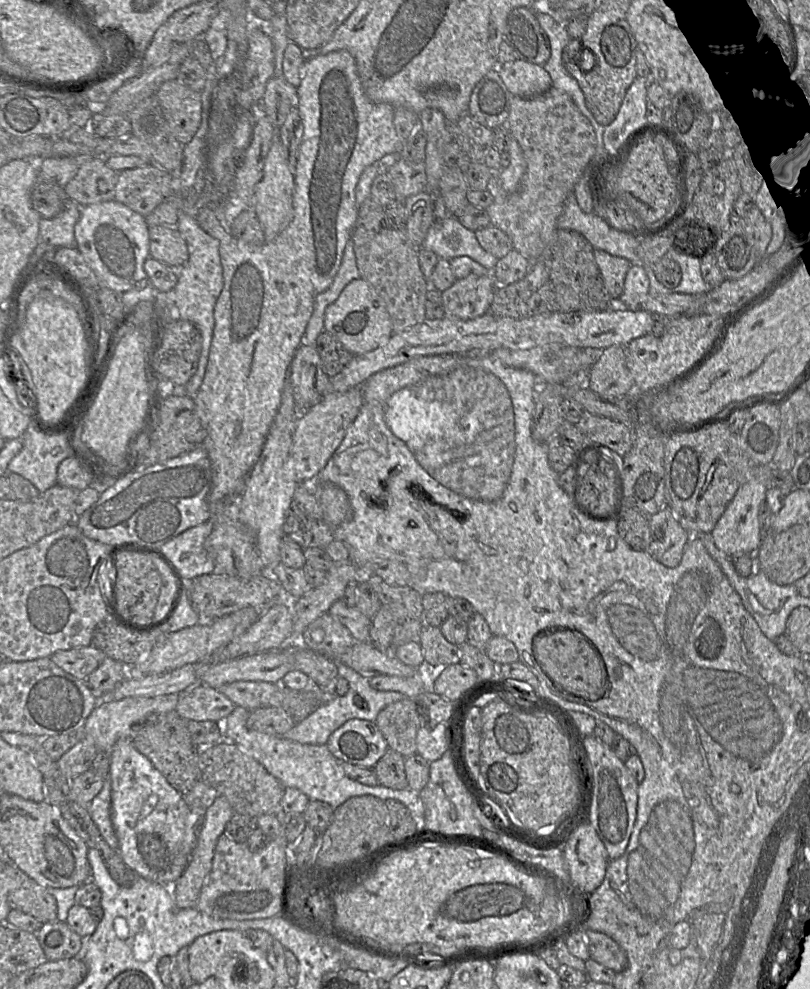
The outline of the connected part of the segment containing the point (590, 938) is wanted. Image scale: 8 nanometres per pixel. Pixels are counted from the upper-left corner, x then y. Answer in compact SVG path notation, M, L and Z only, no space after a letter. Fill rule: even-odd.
M585 930L590 958L615 971L623 971L628 966L628 957L620 945L604 933Z

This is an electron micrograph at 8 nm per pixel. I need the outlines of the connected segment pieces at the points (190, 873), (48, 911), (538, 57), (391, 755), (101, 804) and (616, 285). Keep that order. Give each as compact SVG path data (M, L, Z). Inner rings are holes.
M216 796L213 803L206 810L204 822L199 829L196 846L191 854L189 863L183 875L175 883L174 899L179 908L196 908L201 890L212 869L212 862L218 839L225 833L227 824L234 813L231 804L224 796Z
M31 879L11 891L7 901L11 909L33 916L43 924L57 921L57 903L54 896L49 889Z
M518 7L510 12L505 41L514 48L517 59L543 66L551 56L550 40L531 7Z
M388 747L385 754L373 767L379 785L395 790L408 788L404 761L404 756Z
M109 771L104 781L103 788L91 801L88 810L107 845L113 850L117 850L118 839L111 819L111 779Z
M595 249L595 259L605 287L612 298L618 300L624 291L625 278L632 265L631 261L598 249Z

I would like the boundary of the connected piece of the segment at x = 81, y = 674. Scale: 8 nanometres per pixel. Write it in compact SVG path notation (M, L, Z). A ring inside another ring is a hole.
M88 645L68 650L59 650L50 659L65 672L86 680L106 657L105 653L95 646Z

